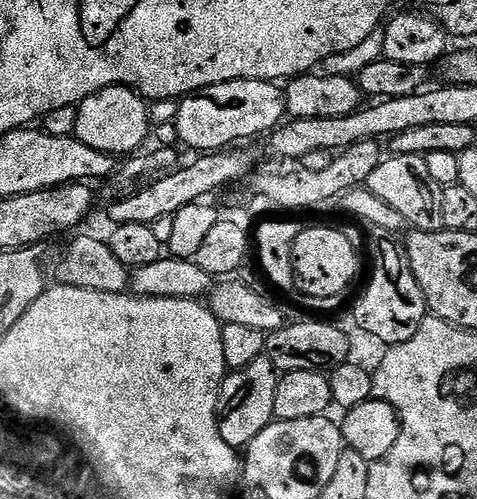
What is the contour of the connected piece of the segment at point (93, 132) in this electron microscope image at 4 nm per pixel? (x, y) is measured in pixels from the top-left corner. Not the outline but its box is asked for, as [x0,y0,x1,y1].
[76,86,150,158]

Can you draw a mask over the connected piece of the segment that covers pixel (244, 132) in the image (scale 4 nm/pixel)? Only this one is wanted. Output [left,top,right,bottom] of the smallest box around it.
[175,80,285,154]

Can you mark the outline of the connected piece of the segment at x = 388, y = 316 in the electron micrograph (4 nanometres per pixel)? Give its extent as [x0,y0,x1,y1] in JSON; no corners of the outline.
[352,234,428,346]

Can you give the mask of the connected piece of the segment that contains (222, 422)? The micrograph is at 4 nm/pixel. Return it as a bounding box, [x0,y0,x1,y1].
[216,355,277,450]

